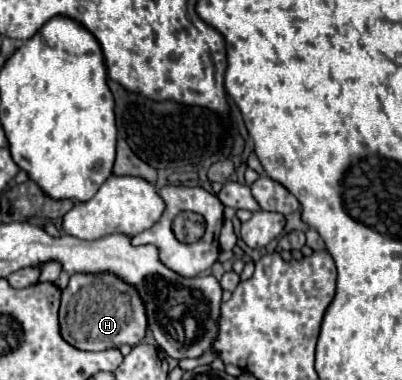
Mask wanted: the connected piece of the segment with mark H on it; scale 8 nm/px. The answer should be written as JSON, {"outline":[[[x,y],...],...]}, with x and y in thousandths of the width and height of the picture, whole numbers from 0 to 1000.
{"outline":[[[276,718],[177,724],[167,771],[172,771],[172,803],[152,808],[147,850],[152,850],[152,887],[172,908],[201,924],[261,924],[301,908],[331,913],[361,887],[366,834],[356,792],[346,787],[341,766],[326,750],[306,745],[286,724]]]}

